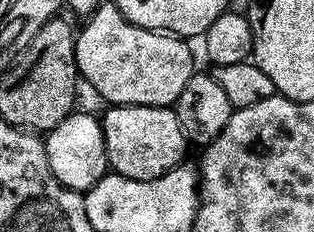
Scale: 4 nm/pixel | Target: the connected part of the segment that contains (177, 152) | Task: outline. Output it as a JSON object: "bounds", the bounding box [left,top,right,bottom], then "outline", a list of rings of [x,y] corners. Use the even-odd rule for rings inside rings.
{"bounds":[101,105,187,182],"outline":[[[110,105],[108,109],[109,111],[101,118],[101,127],[105,132],[105,143],[108,148],[109,165],[112,173],[122,174],[131,180],[150,182],[152,178],[163,176],[186,161],[187,139],[176,113],[170,107]]]}

